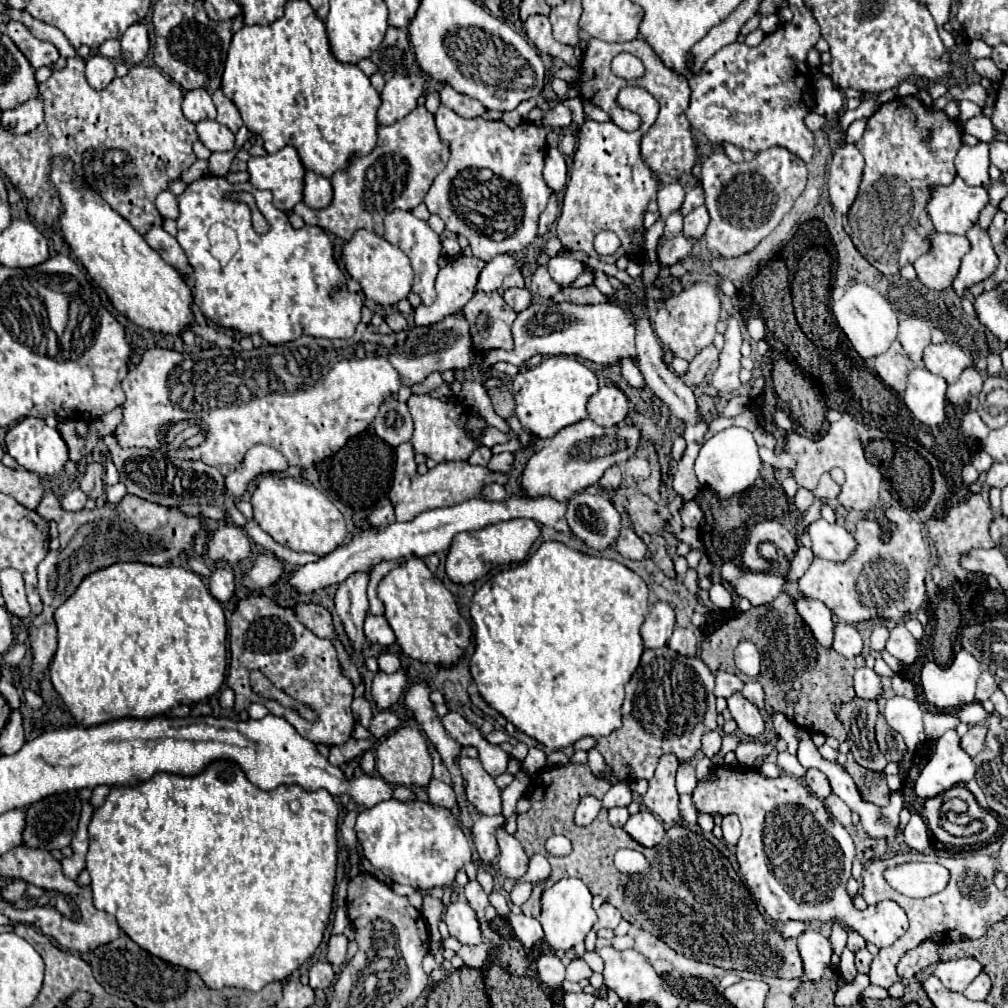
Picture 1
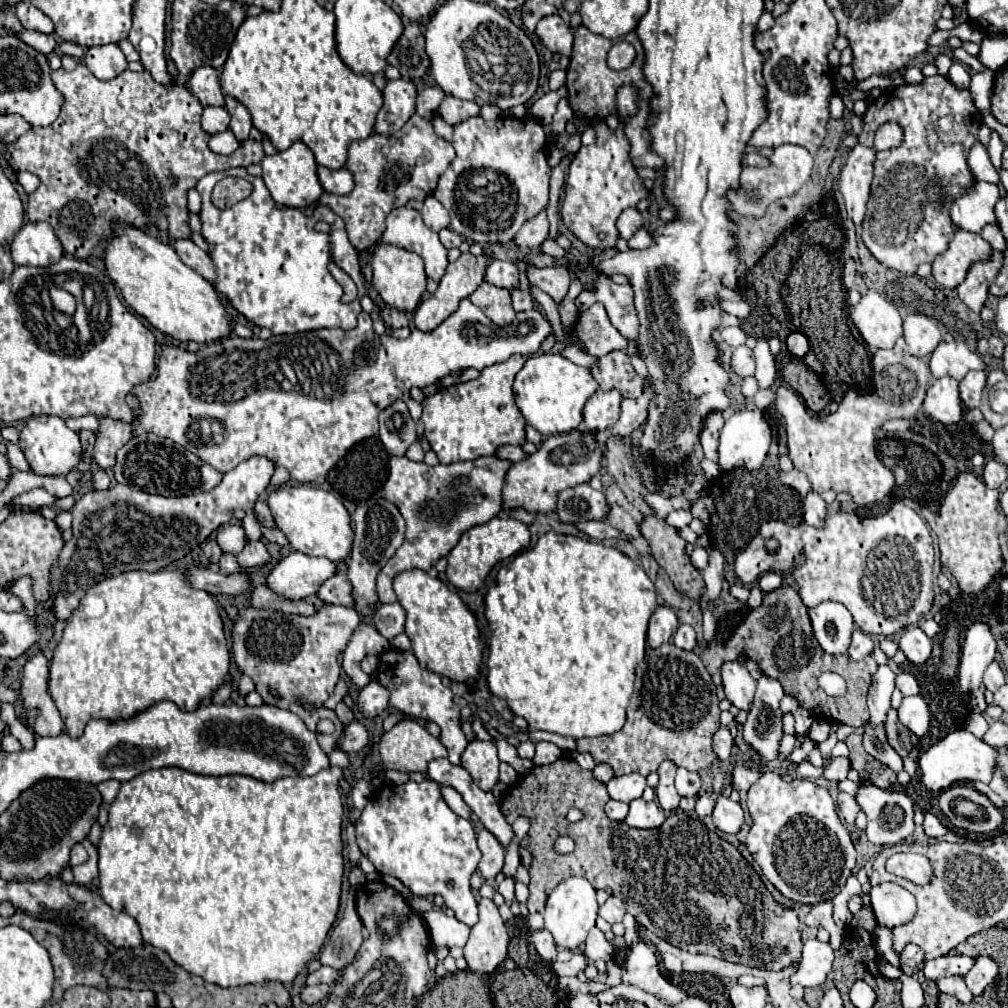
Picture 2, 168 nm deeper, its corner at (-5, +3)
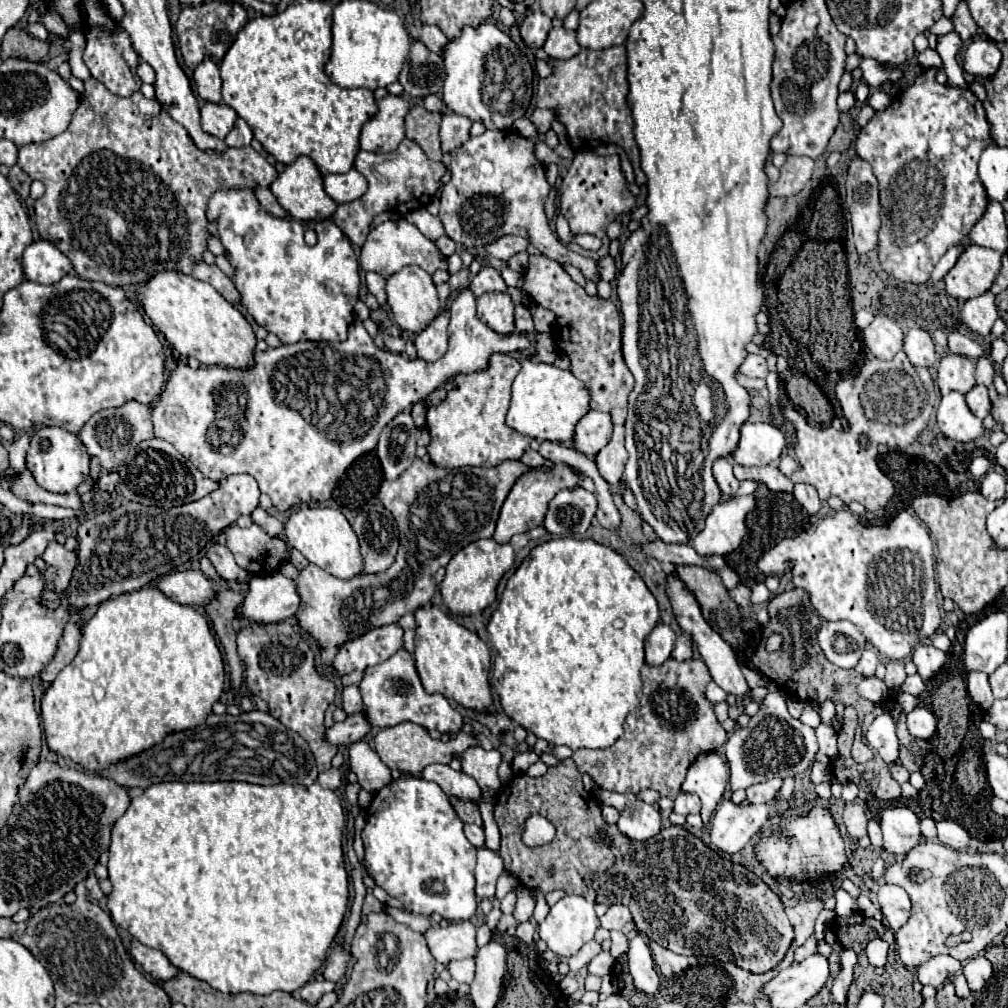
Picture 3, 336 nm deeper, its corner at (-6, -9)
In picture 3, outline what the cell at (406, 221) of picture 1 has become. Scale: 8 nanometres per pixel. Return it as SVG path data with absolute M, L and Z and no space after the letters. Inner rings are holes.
M406 219L384 221L384 223L376 225L370 231L366 243L362 245L360 267L364 271L374 271L374 273L380 273L382 277L390 277L392 273L398 273L406 265L418 265L426 273L434 275L438 269L448 269L448 259L442 255L442 251L438 249L438 245L434 241L426 239L418 231L418 227L412 225L412 223L408 223Z

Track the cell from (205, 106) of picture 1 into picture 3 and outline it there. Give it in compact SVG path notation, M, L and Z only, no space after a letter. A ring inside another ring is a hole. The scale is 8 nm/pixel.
M202 61L196 69L194 69L194 85L198 91L198 97L202 101L210 101L210 103L220 103L220 69L216 63L212 61Z

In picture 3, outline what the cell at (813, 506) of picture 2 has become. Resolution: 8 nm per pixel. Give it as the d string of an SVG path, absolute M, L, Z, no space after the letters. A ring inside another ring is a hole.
M798 483L794 487L794 497L800 501L800 505L808 511L808 515L816 515L820 511L820 499L818 499L818 493L814 491L814 487L810 485L804 485L804 483Z

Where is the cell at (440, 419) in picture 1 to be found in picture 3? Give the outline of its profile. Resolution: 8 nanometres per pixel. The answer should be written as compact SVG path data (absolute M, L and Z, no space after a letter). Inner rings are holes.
M492 355L490 367L474 375L456 375L456 389L448 391L440 405L428 407L426 427L432 437L428 445L430 461L442 469L496 467L506 459L520 459L532 439L506 425L510 387L520 371L520 361L512 355Z

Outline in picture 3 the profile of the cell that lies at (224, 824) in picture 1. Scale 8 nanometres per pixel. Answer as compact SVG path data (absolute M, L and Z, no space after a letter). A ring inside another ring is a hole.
M156 783L150 785L140 797L132 799L126 813L112 827L112 841L108 849L108 873L112 881L112 893L106 897L106 907L112 921L128 931L134 939L146 947L162 951L170 963L184 973L208 983L212 989L222 993L254 993L270 995L272 991L292 993L304 987L310 977L322 967L326 953L340 929L344 913L348 909L348 875L342 850L343 829L346 825L344 811L338 795L314 783L310 787L294 785L252 785L252 783Z

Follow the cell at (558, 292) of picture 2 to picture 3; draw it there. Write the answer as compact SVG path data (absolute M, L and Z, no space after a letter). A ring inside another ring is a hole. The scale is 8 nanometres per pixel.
M544 255L530 257L530 265L524 271L522 289L538 305L554 311L558 325L568 331L570 341L560 341L558 347L570 357L572 373L590 389L590 407L596 411L608 411L612 413L614 423L622 423L622 419L626 419L628 395L634 389L634 377L622 357L620 315L614 303L586 295L584 287L576 285L560 263L546 259Z

